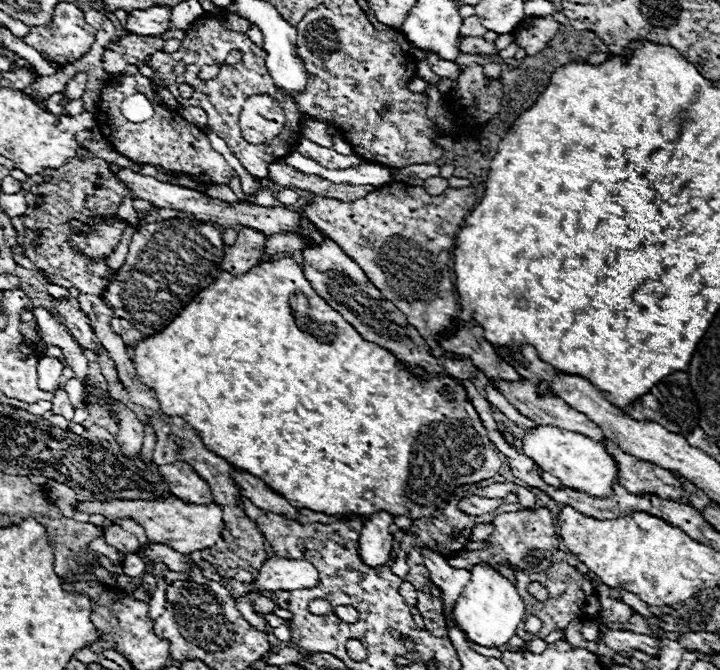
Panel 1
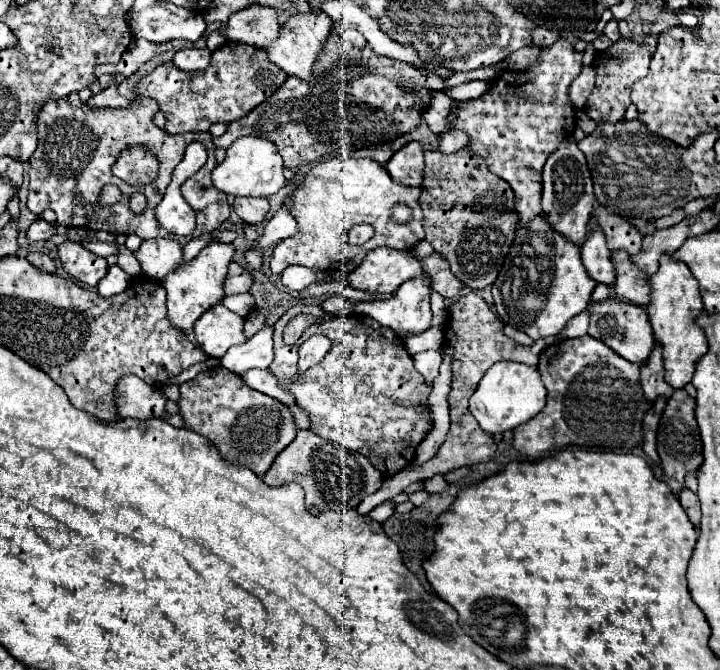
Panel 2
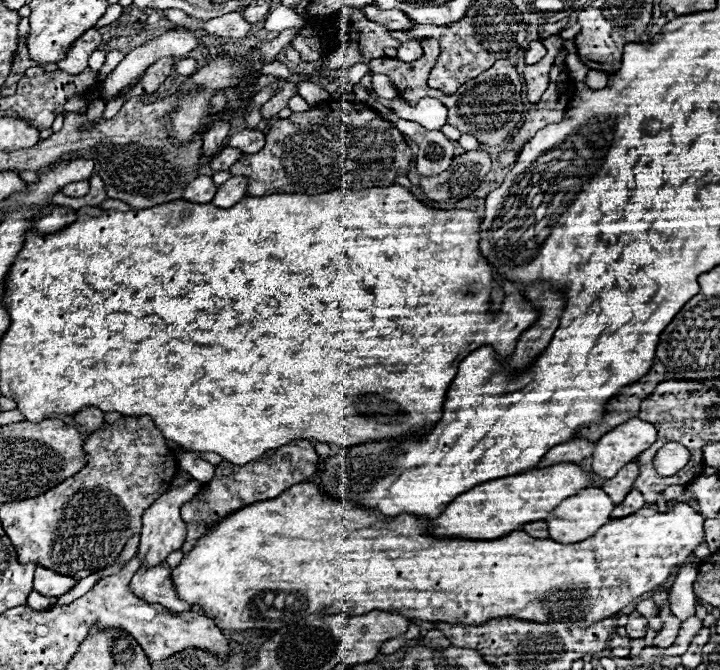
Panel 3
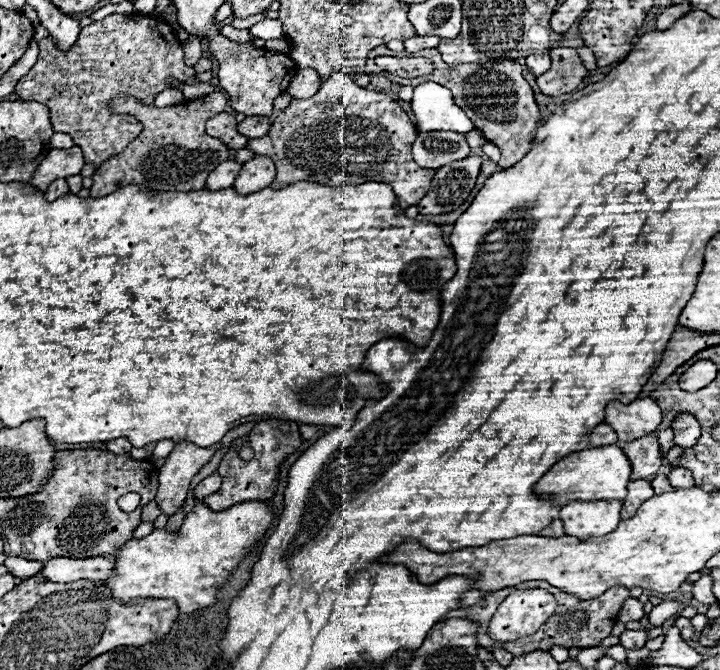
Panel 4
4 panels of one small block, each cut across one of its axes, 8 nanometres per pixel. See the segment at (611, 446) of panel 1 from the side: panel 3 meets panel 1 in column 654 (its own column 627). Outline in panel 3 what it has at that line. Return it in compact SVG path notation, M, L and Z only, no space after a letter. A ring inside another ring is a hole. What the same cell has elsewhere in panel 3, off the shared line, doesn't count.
M630 462L614 478L604 480L602 490L612 498L614 504L620 504L626 498L628 490L632 490L632 484L634 484L636 476L638 476L638 464L636 462Z

